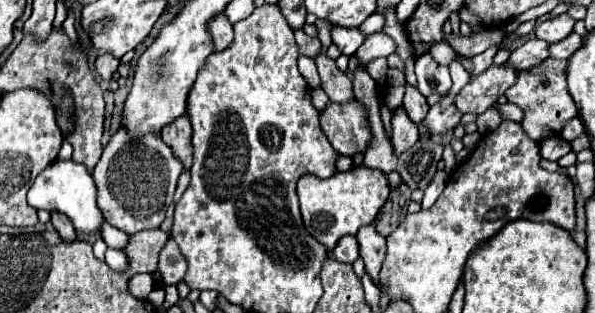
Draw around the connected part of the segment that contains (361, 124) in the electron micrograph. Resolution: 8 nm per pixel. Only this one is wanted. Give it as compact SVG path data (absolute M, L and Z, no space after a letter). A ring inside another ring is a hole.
M359 100L345 104L329 102L319 116L319 124L331 146L343 156L363 154L371 142L367 110Z

